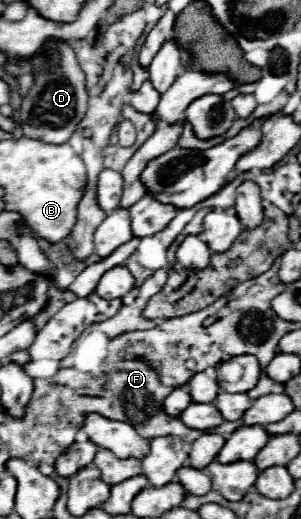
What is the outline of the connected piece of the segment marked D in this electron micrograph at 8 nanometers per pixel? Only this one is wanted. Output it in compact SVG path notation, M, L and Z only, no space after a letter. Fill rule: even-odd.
M47 43L45 55L33 59L33 75L35 87L25 95L17 113L17 121L25 137L61 145L75 133L87 109L85 73L79 67L75 51L69 43Z

